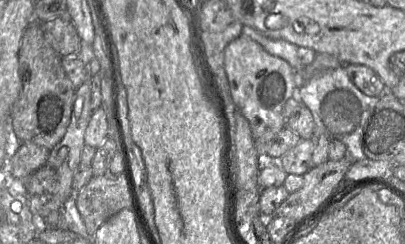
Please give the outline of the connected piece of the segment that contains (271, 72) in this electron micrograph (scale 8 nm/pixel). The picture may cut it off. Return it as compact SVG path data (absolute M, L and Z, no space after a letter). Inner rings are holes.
M243 34L226 46L224 66L232 100L237 110L248 120L253 139L271 140L286 125L282 115L285 103L298 92L294 70L285 60L269 54L259 43Z

